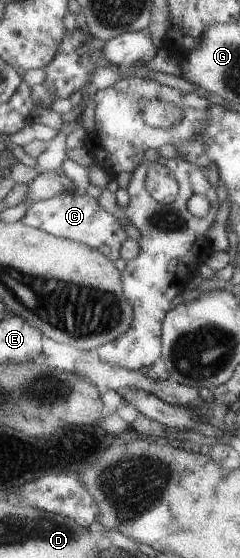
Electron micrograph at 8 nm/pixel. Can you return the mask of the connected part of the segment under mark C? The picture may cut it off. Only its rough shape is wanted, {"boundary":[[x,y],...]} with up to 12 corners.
{"boundary":[[96,191],[31,205],[28,224],[121,258],[129,235]]}

